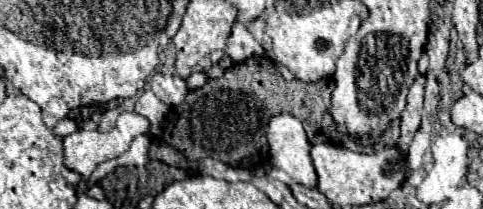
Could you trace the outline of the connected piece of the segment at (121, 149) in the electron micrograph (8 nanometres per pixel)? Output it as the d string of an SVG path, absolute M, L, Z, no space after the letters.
M125 111L125 113L121 113L121 115L117 117L117 125L115 125L115 129L109 131L109 133L101 133L101 131L95 129L95 131L75 131L75 133L67 135L65 141L63 141L63 147L65 147L65 165L67 165L71 171L77 171L77 173L81 175L79 193L85 191L85 181L89 179L89 175L93 173L93 169L95 169L101 161L115 159L115 157L123 155L123 153L129 149L131 141L133 141L137 135L147 133L147 131L149 131L149 121L147 121L143 115L139 115L139 113L135 113L135 111L129 111L129 113Z

